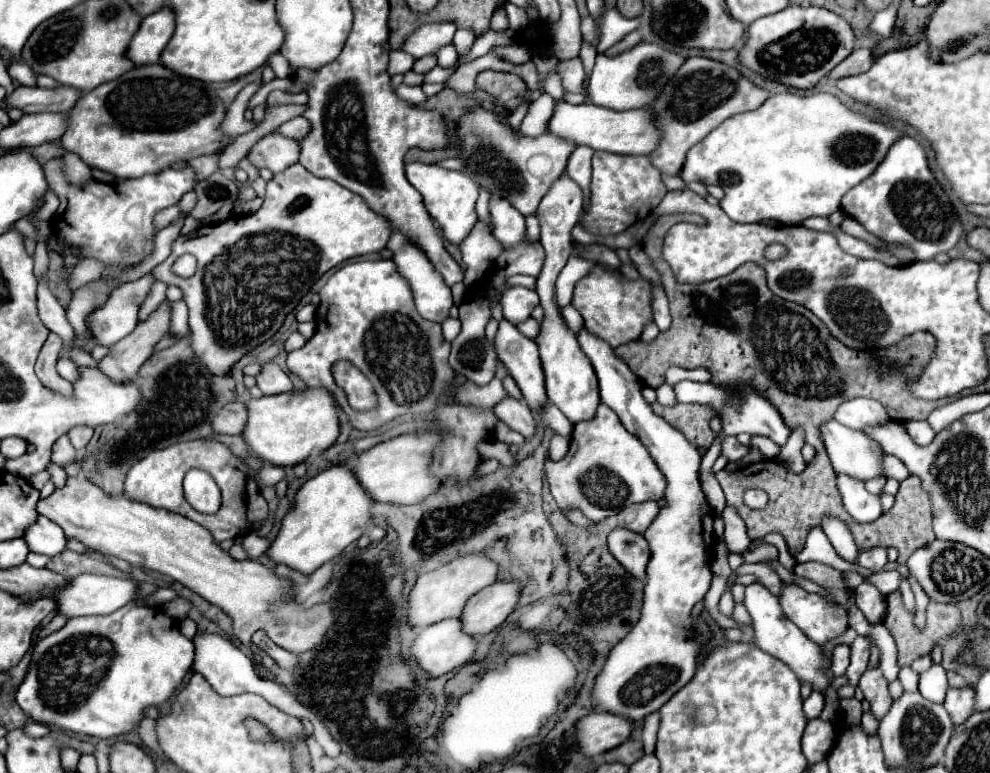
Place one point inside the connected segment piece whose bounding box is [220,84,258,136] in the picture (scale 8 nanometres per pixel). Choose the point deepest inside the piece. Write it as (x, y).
(234, 123)

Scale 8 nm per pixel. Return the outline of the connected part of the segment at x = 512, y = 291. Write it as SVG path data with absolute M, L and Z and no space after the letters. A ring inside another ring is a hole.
M512 286L504 290L500 304L502 304L504 318L508 322L522 324L530 318L530 312L538 306L538 294L522 286Z

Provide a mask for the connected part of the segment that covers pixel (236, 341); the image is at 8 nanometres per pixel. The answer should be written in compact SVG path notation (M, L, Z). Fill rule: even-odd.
M292 164L268 182L266 198L260 210L248 216L228 218L220 224L202 226L188 236L178 236L172 242L170 256L158 264L150 274L154 280L182 290L184 302L190 310L190 344L194 354L214 376L230 376L230 368L242 356L252 352L256 346L270 340L282 326L286 314L290 314L298 302L308 294L310 286L330 268L342 260L350 260L364 254L374 254L386 248L390 236L390 224L384 216L378 216L368 204L354 192L342 188L334 180L318 178L302 164ZM182 254L192 254L198 260L198 270L190 278L178 278L170 274L170 266Z

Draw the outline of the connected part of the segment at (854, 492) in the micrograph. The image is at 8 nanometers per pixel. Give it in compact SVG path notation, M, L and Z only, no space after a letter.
M838 476L838 490L842 494L842 502L846 512L860 524L864 522L874 522L876 518L882 516L882 506L880 506L880 498L866 492L864 482L844 476Z

